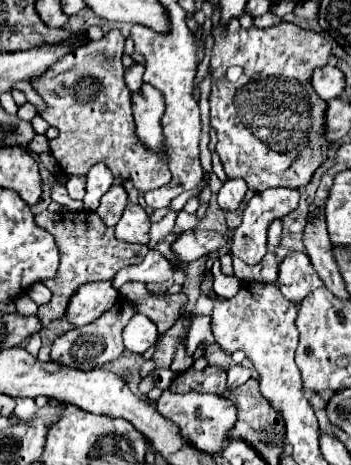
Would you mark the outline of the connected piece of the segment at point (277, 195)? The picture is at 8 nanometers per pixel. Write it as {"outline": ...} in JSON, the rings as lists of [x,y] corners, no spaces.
{"outline":[[[269,188],[263,192],[257,192],[249,202],[243,212],[242,223],[233,231],[231,239],[231,254],[244,261],[248,265],[255,265],[263,254],[267,254],[265,244],[267,244],[267,228],[275,218],[281,218],[297,208],[299,202],[299,192],[297,190],[287,190],[287,188]]]}

